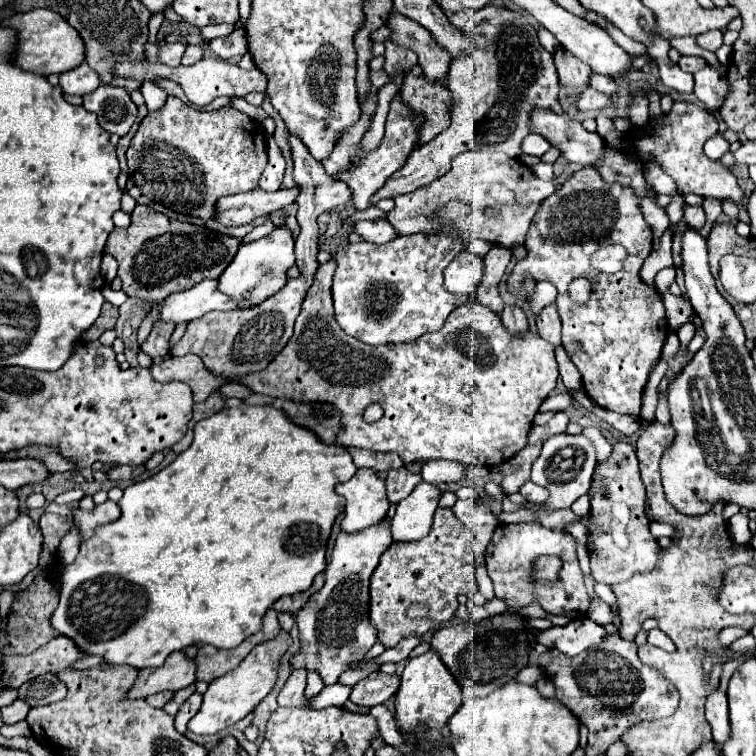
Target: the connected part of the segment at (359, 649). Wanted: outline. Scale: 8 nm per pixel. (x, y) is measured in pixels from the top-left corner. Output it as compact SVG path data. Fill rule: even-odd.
M389 520L363 532L341 532L335 540L331 560L325 568L323 588L297 612L301 648L291 656L293 670L315 670L325 684L335 684L339 676L359 662L377 642L377 630L369 620L369 578L379 564L379 556L391 546Z

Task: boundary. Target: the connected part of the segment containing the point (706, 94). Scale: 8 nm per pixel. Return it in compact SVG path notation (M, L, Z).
M705 66L703 70L695 72L695 96L711 110L717 110L723 106L723 100L729 96L729 80L721 78L721 74Z

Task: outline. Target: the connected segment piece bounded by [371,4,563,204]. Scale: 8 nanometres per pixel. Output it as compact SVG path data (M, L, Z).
M487 4L485 8L471 12L469 20L467 10L451 14L449 20L467 32L473 42L473 56L455 60L447 74L449 88L453 92L451 124L431 142L417 146L409 154L405 166L395 172L395 176L391 176L379 192L375 192L371 204L431 184L451 168L451 160L455 156L467 150L503 152L517 158L521 154L521 140L531 132L531 108L539 106L563 114L553 54L539 44L535 28L519 10Z

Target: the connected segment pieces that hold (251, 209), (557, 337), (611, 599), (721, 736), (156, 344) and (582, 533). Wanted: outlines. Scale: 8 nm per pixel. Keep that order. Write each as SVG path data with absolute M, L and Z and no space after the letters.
M255 188L251 192L243 192L237 196L225 196L217 204L217 222L225 226L243 226L253 222L257 216L267 216L275 210L281 210L295 202L299 188L263 192Z
M555 304L547 306L539 316L537 316L537 332L543 340L547 340L553 346L561 346L561 320L557 316Z
M595 584L595 594L603 600L603 602L607 602L611 608L615 608L615 594L613 594L613 590L611 590L611 586L605 586L605 584Z
M717 688L707 696L707 720L713 728L713 740L723 744L729 736L729 708L725 690Z
M167 322L155 324L155 328L149 334L149 338L141 346L141 350L145 354L149 354L151 358L165 358L169 354L169 340L171 340L173 330L175 330L175 326L167 324Z
M580 521L571 526L567 526L566 531L579 540L580 543L585 544L586 546L588 540L588 531Z

